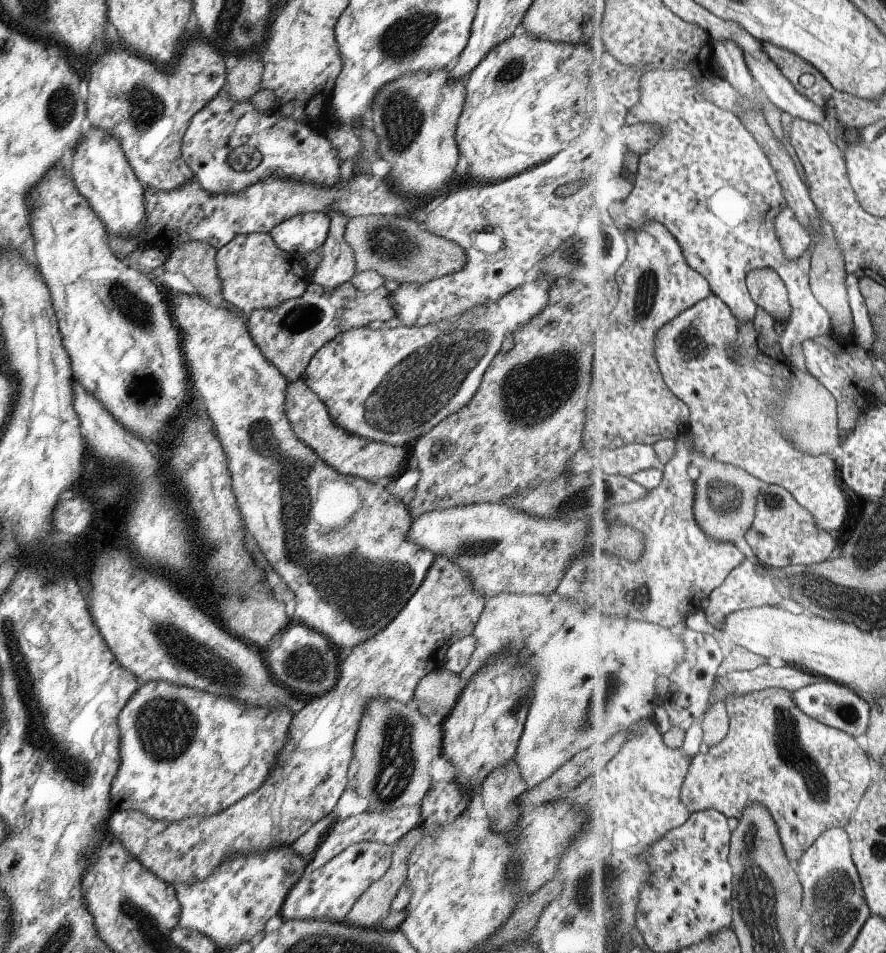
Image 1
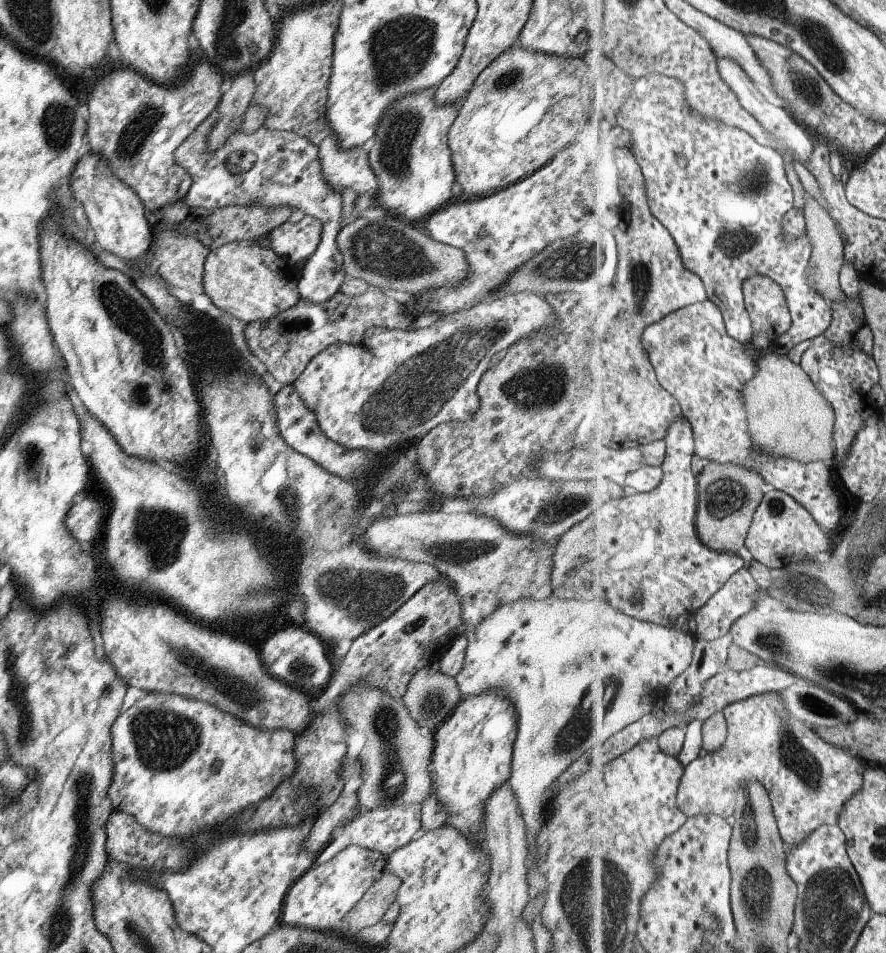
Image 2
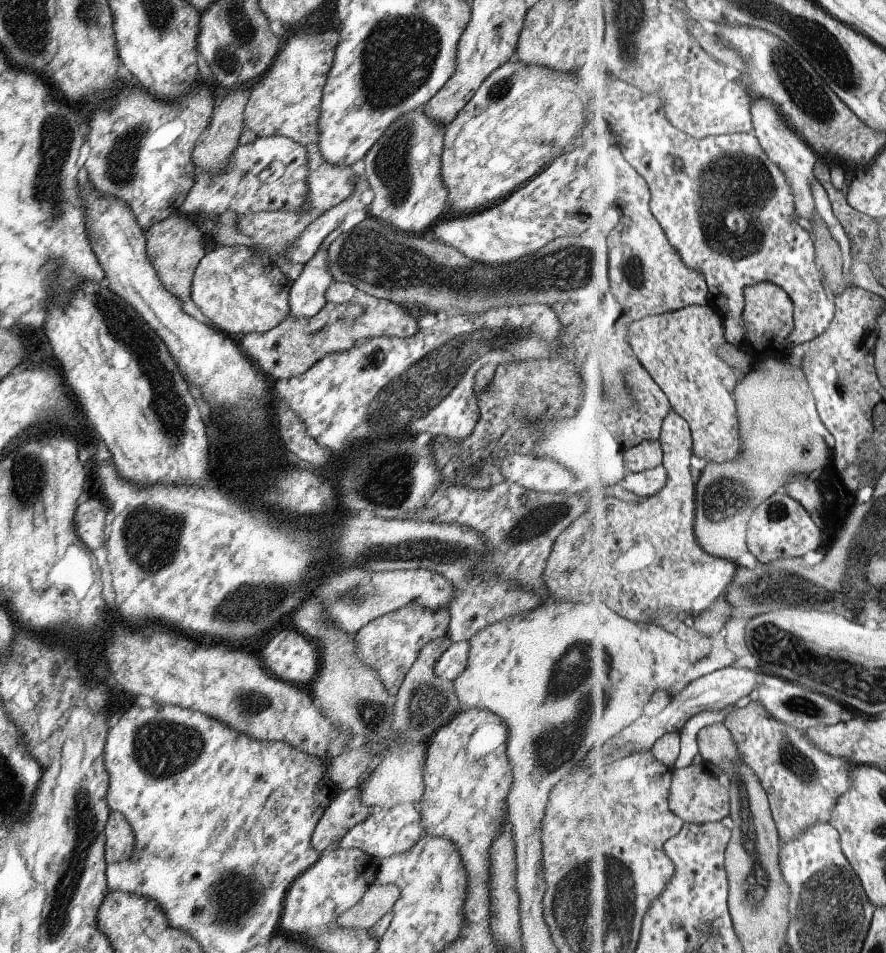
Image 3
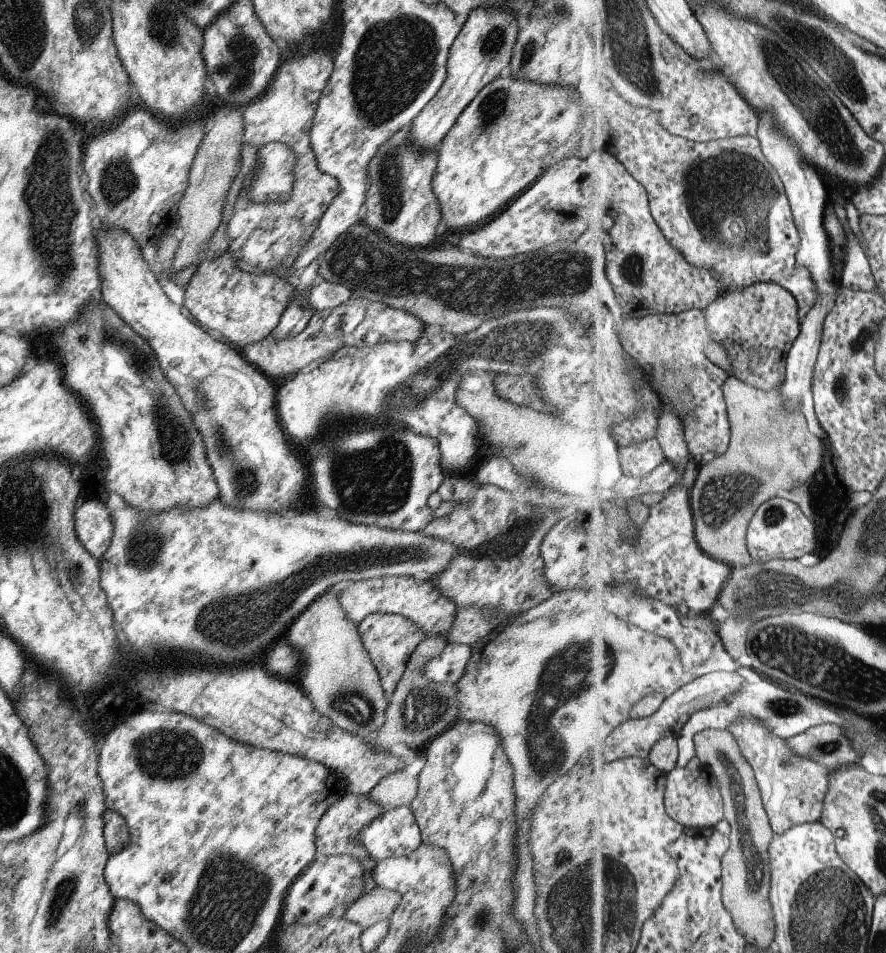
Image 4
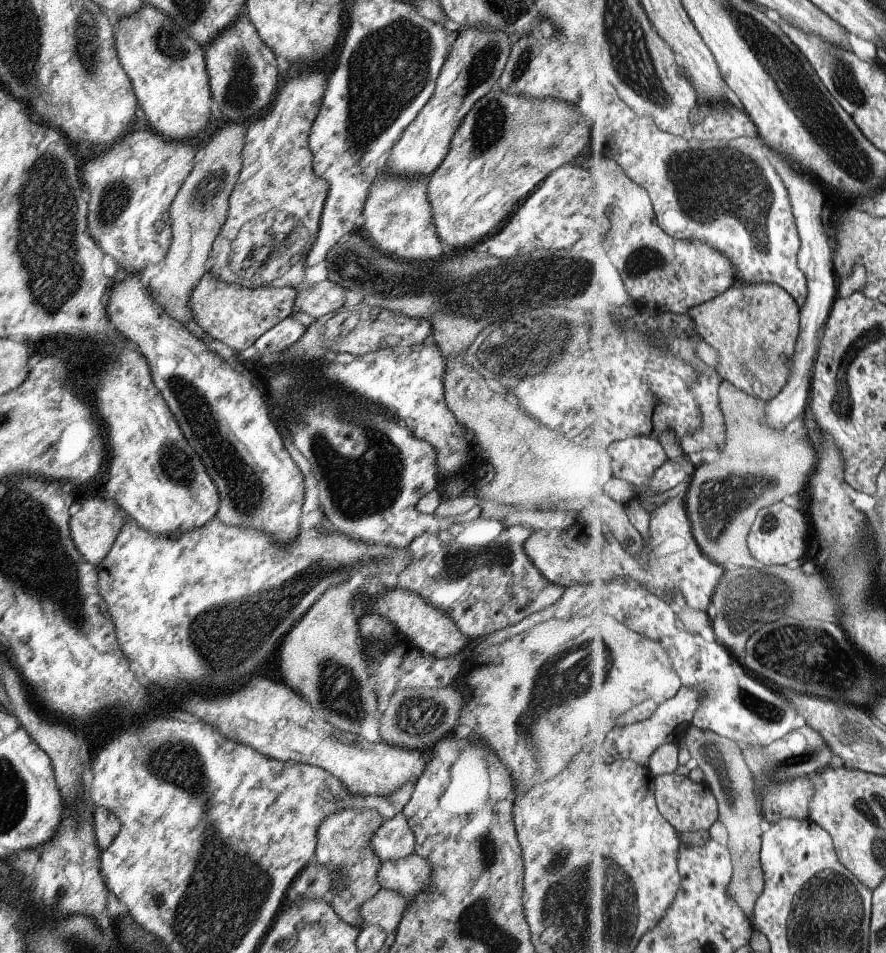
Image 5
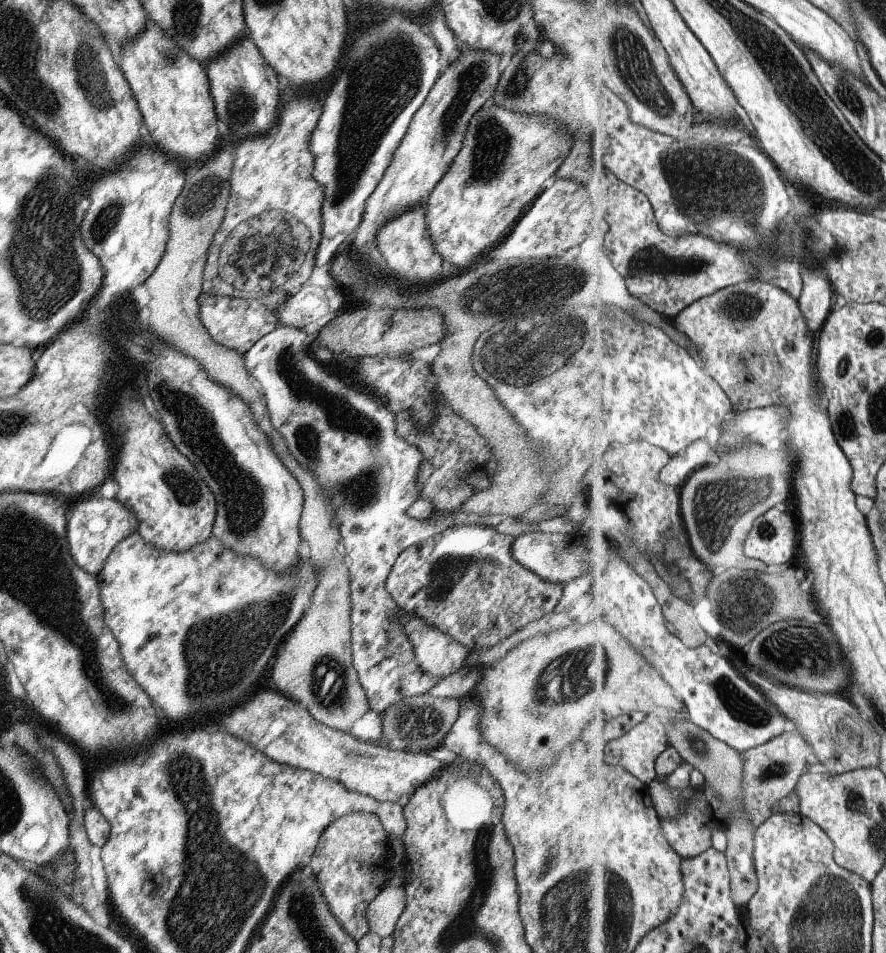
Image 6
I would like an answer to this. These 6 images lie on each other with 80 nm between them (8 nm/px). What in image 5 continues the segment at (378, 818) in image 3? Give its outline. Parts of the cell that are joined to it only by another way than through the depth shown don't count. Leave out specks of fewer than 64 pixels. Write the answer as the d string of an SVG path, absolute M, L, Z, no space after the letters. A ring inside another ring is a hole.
M402 810L378 824L369 835L368 848L382 863L409 856L414 852L415 837Z

